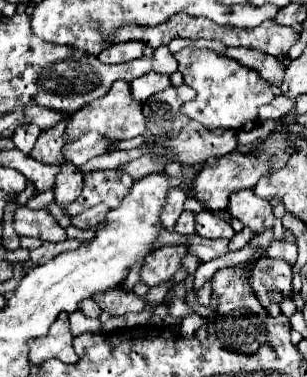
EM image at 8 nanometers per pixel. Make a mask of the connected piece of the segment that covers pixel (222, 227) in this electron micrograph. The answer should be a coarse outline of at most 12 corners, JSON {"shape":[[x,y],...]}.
{"shape":[[213,211],[195,215],[197,233],[209,239],[231,239],[231,223]]}

